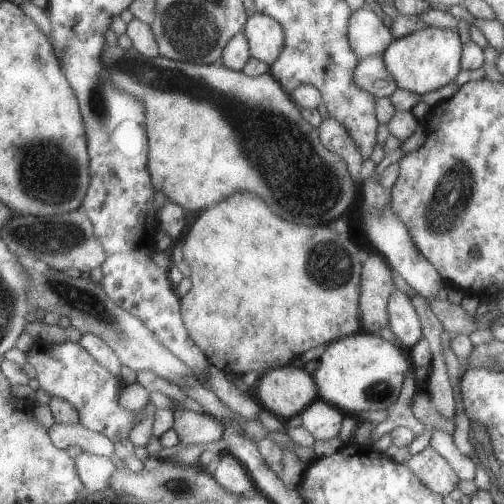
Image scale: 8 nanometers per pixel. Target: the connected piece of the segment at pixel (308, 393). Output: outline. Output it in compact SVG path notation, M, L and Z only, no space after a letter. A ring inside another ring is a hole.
M292 364L264 372L254 387L263 409L286 421L320 398L313 375Z

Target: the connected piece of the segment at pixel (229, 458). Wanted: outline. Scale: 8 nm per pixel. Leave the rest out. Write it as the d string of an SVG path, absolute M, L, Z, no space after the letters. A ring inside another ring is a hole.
M230 452L220 454L218 462L210 469L222 488L241 495L256 486L250 471Z

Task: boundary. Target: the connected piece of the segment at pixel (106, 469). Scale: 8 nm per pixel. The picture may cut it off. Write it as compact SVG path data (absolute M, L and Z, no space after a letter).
M82 451L75 458L75 464L80 480L92 492L110 487L110 478L116 472L116 466L110 458Z

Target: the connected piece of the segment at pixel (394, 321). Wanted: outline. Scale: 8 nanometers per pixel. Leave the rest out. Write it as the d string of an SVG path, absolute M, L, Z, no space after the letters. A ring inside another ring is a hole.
M397 287L387 304L388 322L398 344L409 351L422 337L421 320L410 297Z

